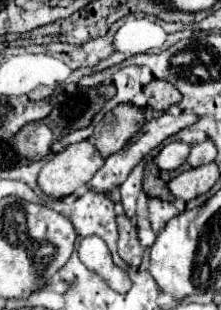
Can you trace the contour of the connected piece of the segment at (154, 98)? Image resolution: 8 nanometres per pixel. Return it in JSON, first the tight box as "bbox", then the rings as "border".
{"bbox":[144,78,182,110],"border":[[[158,78],[144,86],[144,96],[148,98],[148,106],[156,110],[168,110],[170,106],[180,104],[182,100],[182,94],[178,92],[176,86]]]}

